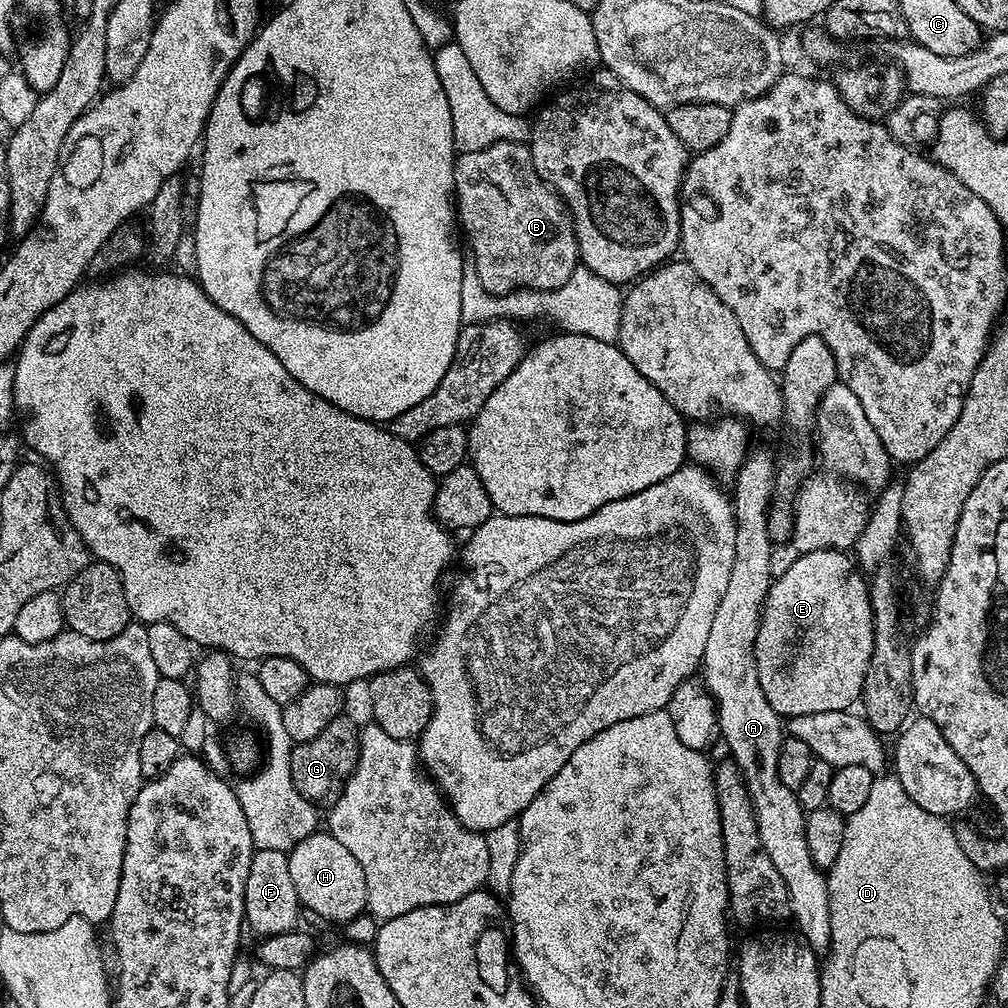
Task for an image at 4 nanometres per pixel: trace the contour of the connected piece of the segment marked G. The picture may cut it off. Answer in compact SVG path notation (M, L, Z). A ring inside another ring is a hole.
M340 715L318 734L318 738L296 744L290 758L294 786L317 806L331 806L340 796L344 783L352 776L360 753L360 728L347 715Z

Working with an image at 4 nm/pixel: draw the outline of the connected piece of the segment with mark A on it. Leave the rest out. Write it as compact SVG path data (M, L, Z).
M753 447L748 455L744 457L742 466L736 472L734 483L736 483L736 493L731 493L732 511L736 514L736 533L734 534L734 566L730 570L730 583L726 585L726 594L722 594L722 602L718 602L718 610L714 610L714 623L710 626L710 638L706 638L706 650L704 651L704 659L702 661L702 680L707 684L708 692L715 698L720 714L720 722L718 725L719 735L724 736L724 740L728 743L731 759L735 760L740 772L744 776L744 781L748 787L748 793L752 799L752 805L756 811L756 821L758 822L758 834L762 838L762 844L766 846L766 852L770 854L770 862L774 862L778 874L782 874L782 878L786 882L786 890L788 891L788 904L792 908L791 919L796 920L799 935L804 937L804 941L808 943L817 954L824 954L831 949L832 935L830 934L830 894L828 893L827 875L816 865L814 858L810 858L810 846L806 844L806 822L805 811L797 798L795 791L784 785L782 778L778 778L778 754L780 753L780 742L784 739L786 732L782 727L782 717L776 713L774 706L770 706L770 702L766 702L766 694L762 694L762 682L758 682L758 670L756 669L756 659L754 658L754 642L758 638L758 630L760 629L760 619L764 613L764 603L768 597L768 592L772 588L773 577L770 570L770 556L774 549L774 541L768 530L768 509L770 501L774 495L774 485L776 482L776 460L764 448Z

